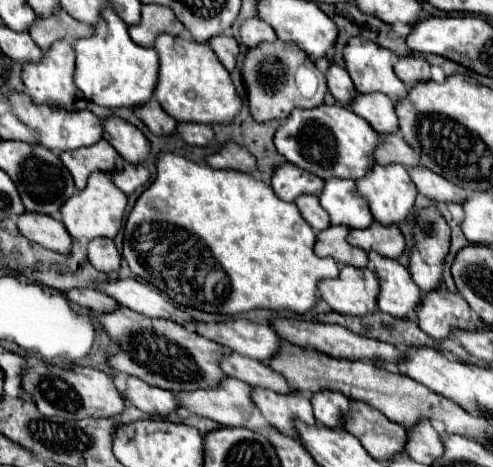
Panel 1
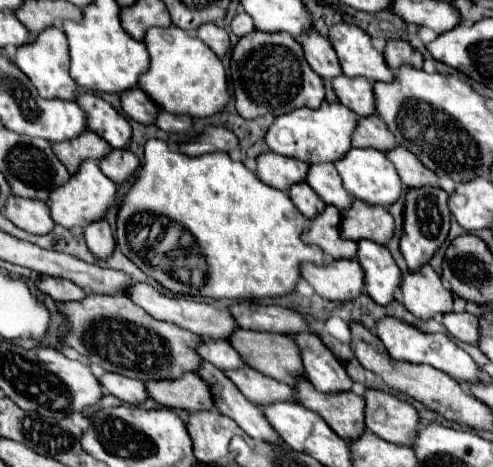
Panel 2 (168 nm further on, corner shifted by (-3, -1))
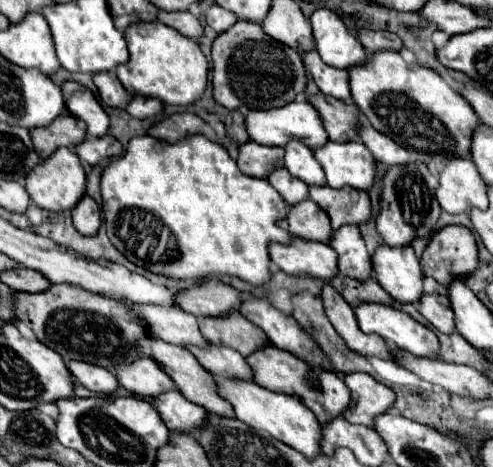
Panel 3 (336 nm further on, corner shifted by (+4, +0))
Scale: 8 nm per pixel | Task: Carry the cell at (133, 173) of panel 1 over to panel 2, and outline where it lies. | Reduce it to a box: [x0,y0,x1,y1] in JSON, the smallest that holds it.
[99,149,139,185]

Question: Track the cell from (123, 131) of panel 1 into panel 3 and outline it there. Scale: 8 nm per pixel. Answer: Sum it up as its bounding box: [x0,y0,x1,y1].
[62,80,108,136]

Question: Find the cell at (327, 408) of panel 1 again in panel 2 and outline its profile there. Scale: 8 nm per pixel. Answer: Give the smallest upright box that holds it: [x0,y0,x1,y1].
[295,335,351,395]

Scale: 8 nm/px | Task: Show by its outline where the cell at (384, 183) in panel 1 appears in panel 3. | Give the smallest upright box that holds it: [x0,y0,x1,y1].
[312,140,376,190]

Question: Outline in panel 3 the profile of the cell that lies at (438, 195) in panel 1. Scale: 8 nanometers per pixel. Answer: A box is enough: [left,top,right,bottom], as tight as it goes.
[358,118,408,166]

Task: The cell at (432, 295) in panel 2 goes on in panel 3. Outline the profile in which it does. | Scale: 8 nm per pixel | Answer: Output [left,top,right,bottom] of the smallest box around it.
[372,246,422,304]

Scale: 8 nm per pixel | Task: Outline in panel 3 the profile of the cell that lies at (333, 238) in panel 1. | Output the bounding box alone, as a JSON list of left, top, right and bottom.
[278,200,332,242]

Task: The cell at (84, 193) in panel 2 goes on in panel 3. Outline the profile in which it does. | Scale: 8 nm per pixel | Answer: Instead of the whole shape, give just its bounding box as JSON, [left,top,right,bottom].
[24,148,86,212]

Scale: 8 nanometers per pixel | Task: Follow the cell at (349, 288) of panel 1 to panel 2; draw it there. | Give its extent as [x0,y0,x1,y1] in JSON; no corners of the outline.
[303,259,365,301]

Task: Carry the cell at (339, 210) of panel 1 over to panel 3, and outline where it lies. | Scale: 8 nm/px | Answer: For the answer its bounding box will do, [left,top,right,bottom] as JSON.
[284,140,326,186]

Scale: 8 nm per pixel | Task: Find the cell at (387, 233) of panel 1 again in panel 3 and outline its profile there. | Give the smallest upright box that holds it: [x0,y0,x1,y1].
[310,186,370,228]

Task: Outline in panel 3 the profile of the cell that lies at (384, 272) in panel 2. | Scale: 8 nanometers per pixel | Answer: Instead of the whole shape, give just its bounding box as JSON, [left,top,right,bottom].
[328,226,372,280]

